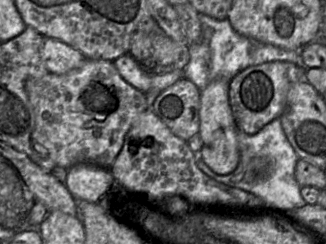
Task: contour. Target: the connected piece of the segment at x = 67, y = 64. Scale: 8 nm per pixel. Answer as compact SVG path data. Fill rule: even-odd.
M45 38L41 57L48 72L58 75L77 68L86 59L78 50L52 38Z

